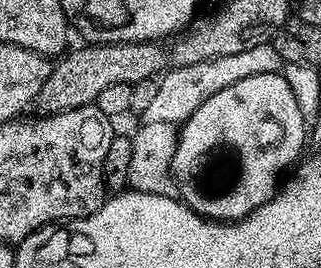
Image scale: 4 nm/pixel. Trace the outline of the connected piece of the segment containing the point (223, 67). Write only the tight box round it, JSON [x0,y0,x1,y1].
[140,45,282,126]

